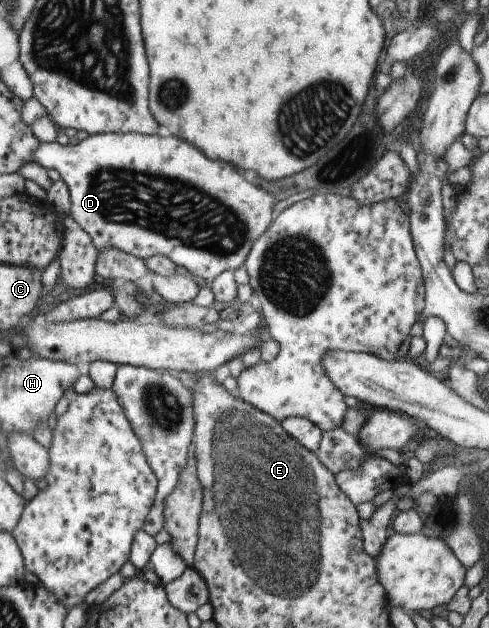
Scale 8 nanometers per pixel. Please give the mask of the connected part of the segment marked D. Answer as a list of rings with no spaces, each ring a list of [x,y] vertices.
[[[108,132],[89,135],[74,145],[40,141],[38,148],[32,152],[30,161],[45,169],[54,168],[59,179],[67,184],[69,215],[74,224],[78,224],[92,240],[95,256],[104,248],[114,248],[143,261],[150,256],[163,256],[172,264],[202,278],[207,284],[221,272],[233,271],[242,266],[254,241],[273,219],[272,206],[277,201],[264,188],[258,190],[256,186],[248,184],[230,164],[208,160],[188,142],[172,136],[164,140],[156,134]]]

